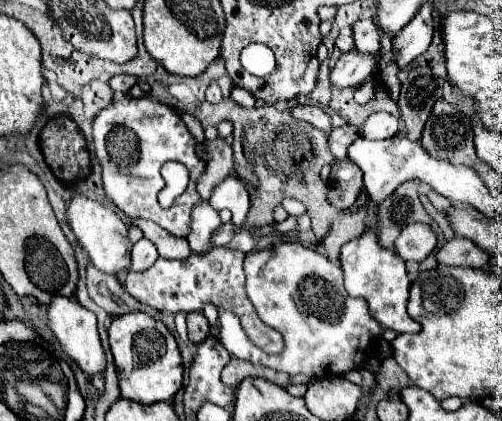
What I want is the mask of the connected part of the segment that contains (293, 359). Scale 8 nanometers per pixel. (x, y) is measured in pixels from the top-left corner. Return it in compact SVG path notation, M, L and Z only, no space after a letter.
M277 244L265 250L249 252L245 256L245 274L247 274L247 296L253 302L259 318L283 334L285 350L277 356L269 356L257 346L249 342L249 338L243 334L239 326L239 318L225 308L219 308L219 326L221 326L221 344L229 350L231 356L249 360L253 364L263 364L273 370L285 372L289 376L295 374L313 374L319 378L329 376L341 376L347 370L361 368L365 364L365 350L373 339L380 336L381 326L369 316L367 302L361 298L353 298L343 288L343 270L335 264L331 264L325 256L319 252L305 248L301 244Z

